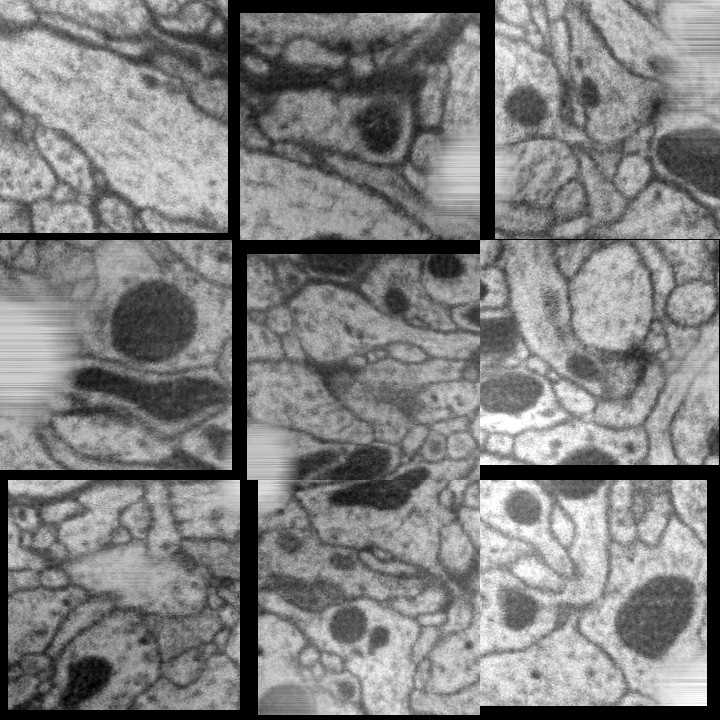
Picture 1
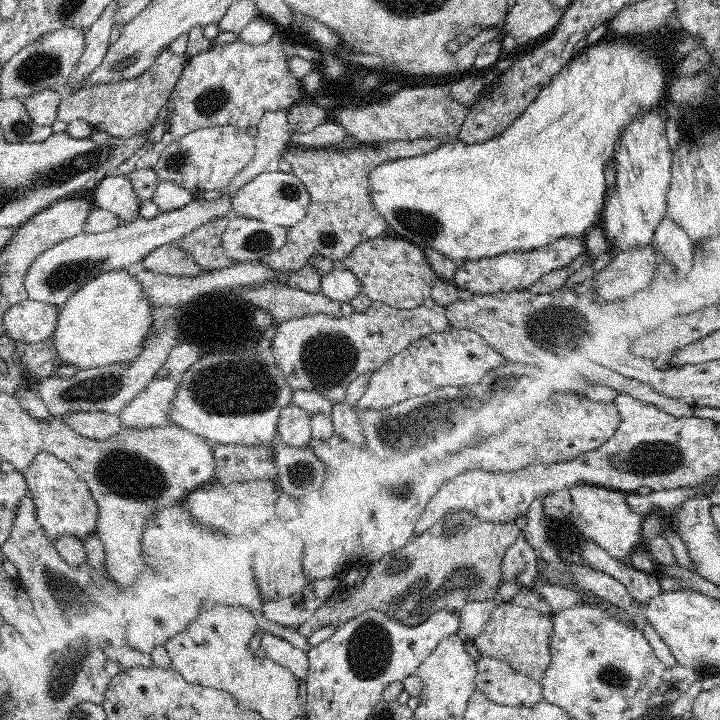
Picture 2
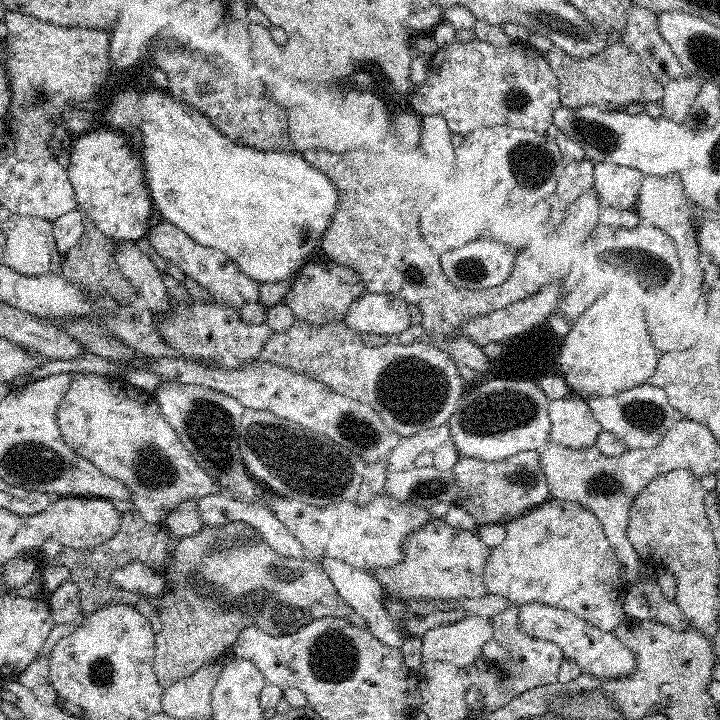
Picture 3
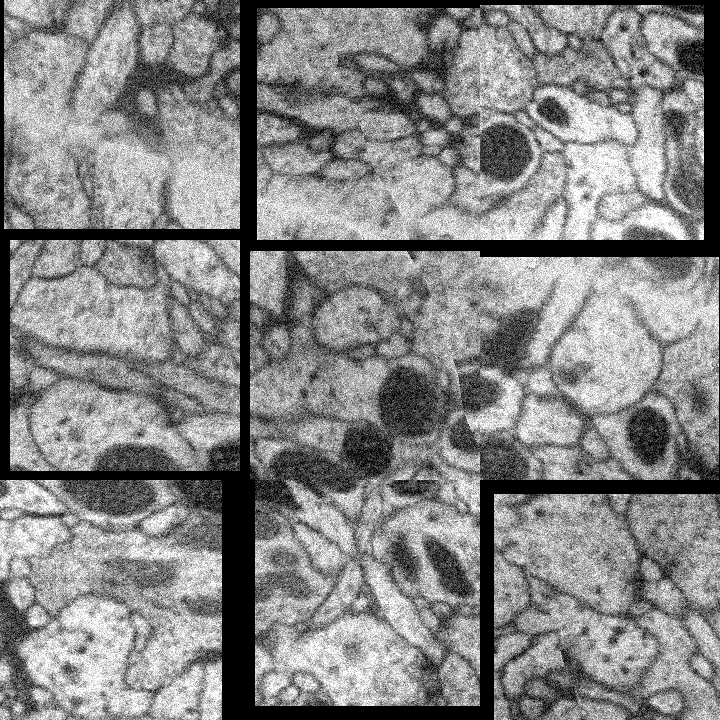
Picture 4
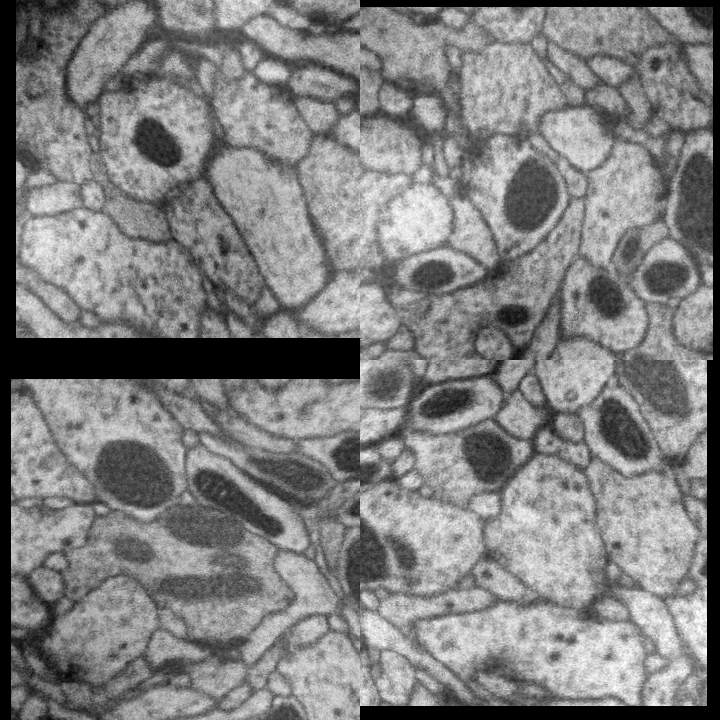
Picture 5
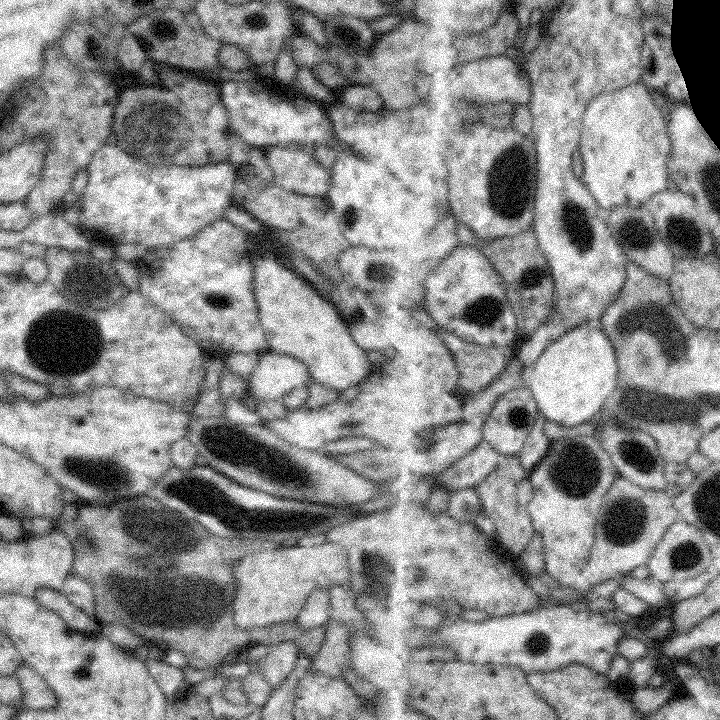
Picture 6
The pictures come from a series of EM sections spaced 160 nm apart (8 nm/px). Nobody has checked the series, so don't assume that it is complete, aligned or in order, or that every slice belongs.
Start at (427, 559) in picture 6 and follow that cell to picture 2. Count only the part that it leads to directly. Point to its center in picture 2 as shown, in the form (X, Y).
(277, 563)

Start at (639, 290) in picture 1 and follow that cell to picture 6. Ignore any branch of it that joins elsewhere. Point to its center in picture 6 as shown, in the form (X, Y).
(570, 382)

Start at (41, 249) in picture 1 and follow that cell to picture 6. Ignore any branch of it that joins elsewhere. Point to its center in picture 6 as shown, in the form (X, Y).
(87, 281)

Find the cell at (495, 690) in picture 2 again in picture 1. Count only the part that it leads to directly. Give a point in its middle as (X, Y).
(185, 669)

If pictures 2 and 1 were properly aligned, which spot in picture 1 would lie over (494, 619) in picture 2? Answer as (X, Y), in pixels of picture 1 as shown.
(206, 602)

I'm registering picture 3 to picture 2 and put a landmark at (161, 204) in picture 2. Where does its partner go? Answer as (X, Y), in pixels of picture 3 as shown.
(552, 210)

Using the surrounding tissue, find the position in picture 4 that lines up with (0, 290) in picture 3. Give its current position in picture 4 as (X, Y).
(23, 306)

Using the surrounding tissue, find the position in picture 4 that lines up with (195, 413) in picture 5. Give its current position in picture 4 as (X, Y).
(203, 397)

